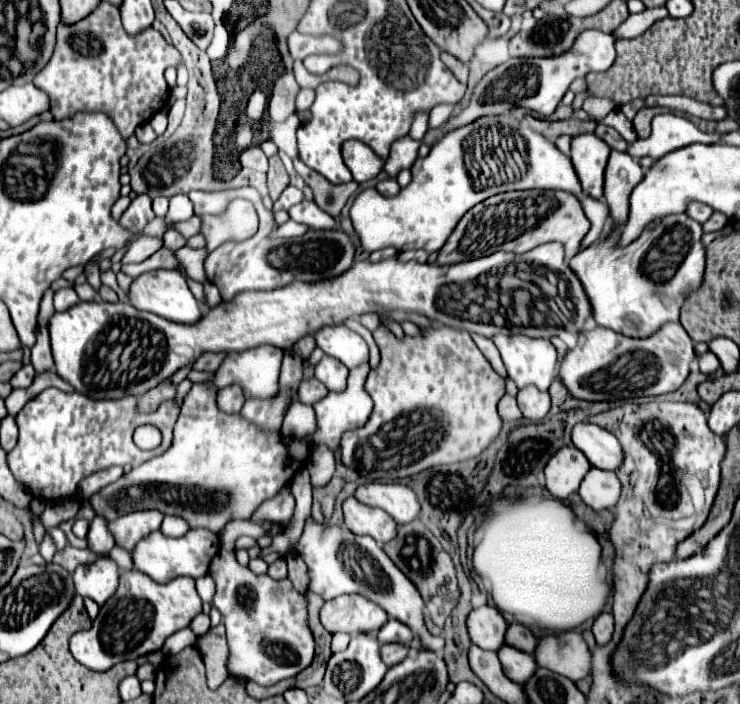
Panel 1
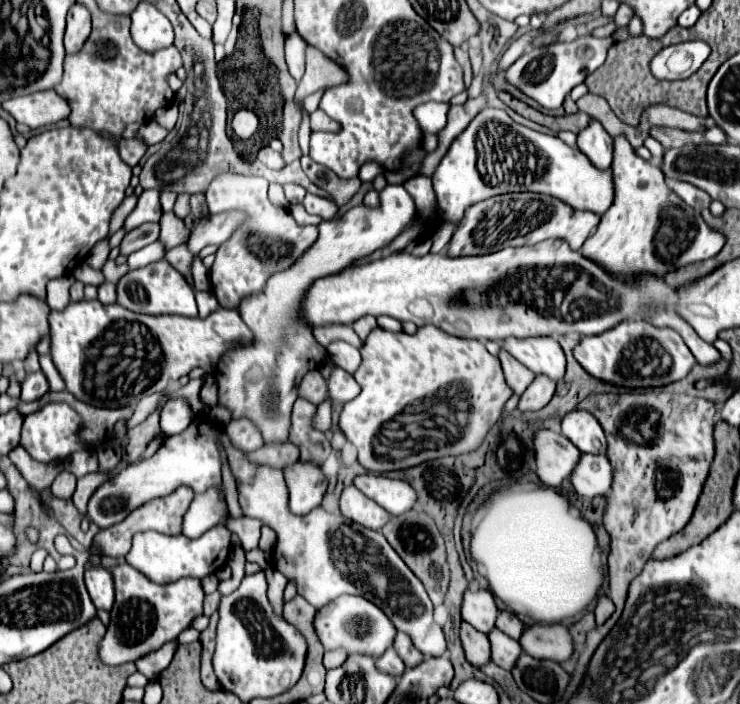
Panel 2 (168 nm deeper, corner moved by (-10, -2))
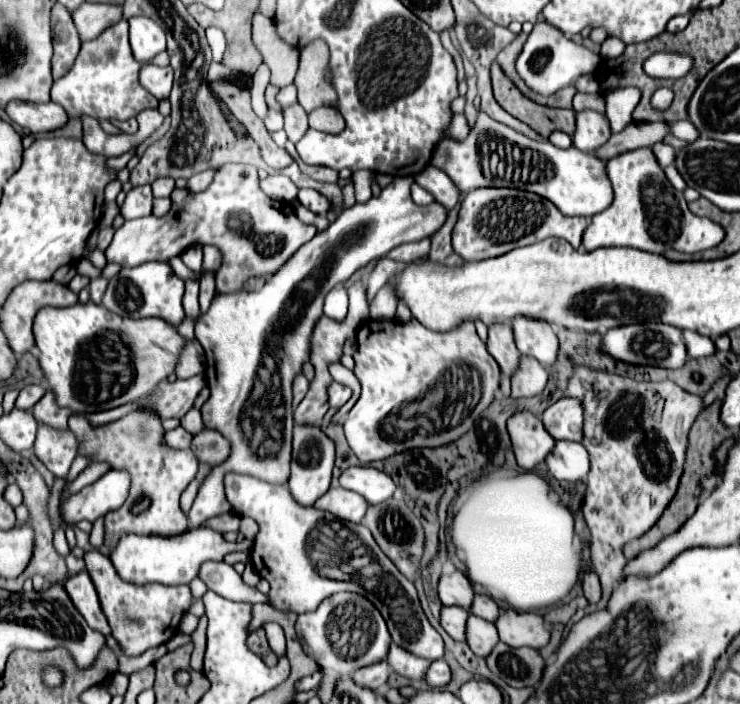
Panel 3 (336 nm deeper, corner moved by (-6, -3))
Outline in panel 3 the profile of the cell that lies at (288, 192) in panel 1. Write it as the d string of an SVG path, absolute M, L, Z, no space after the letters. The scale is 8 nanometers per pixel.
M280 174L260 180L260 188L264 190L266 196L270 196L274 200L284 200L284 202L292 202L298 194L296 184L290 178L280 176Z

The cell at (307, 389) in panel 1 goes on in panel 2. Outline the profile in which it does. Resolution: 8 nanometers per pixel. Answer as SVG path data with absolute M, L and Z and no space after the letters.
M310 371L308 375L304 375L304 379L300 383L300 397L320 405L326 399L326 395L328 395L328 387L326 387L320 371Z

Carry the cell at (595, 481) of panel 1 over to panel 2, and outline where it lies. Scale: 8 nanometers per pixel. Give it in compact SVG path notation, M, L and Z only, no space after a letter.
M580 455L580 463L576 471L570 475L570 483L574 485L574 491L582 497L596 497L596 495L608 495L612 485L612 467L606 459L606 455Z

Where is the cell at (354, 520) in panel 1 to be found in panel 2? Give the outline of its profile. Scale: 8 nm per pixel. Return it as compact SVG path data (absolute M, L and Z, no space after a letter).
M350 485L340 495L340 513L354 523L360 523L368 529L382 529L382 525L388 521L388 513L378 505L372 503L366 495L360 495L360 491Z

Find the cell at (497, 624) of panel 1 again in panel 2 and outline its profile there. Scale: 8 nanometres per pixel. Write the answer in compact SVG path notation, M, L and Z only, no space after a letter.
M466 589L460 613L462 613L462 619L468 621L472 627L476 627L482 633L488 633L490 629L494 629L498 607L490 591Z

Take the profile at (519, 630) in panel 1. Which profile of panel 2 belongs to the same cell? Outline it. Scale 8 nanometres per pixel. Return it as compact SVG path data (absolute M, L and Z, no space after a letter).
M500 611L498 619L496 619L496 627L498 627L500 631L504 631L506 635L510 635L512 639L518 639L520 633L524 631L522 621L520 621L514 613L510 613L510 611Z

